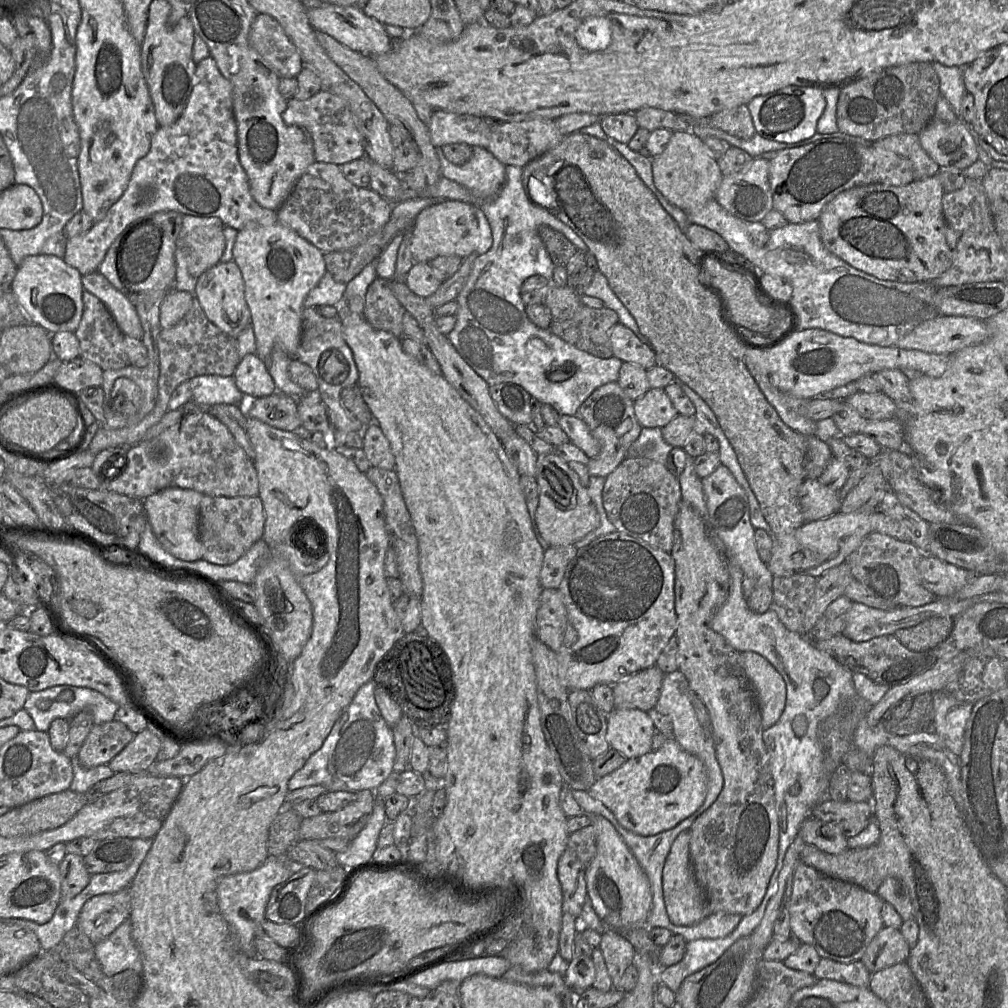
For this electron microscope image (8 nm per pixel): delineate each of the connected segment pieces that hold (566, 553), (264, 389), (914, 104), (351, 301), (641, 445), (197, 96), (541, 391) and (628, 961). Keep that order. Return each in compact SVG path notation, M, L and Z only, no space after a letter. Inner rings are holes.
M574 544L553 546L545 550L539 575L543 588L558 588L560 586L567 565L576 552Z
M256 352L245 355L233 374L236 386L244 396L260 398L276 391L275 383L267 371L265 363Z
M929 62L888 67L842 86L837 102L838 130L867 141L889 135L918 134L935 117L939 77Z
M378 258L366 265L358 275L349 283L337 307L339 319L344 318L349 312L362 314L364 311L365 296L369 285L377 278L376 267Z
M642 427L639 437L628 449L628 457L643 457L666 466L672 449L662 438L661 428Z
M212 56L196 64L194 87L182 115L173 124L158 127L149 152L137 161L127 188L118 201L110 207L106 216L93 223L86 233L67 238L63 260L68 265L76 268L82 276L97 271L113 241L128 225L160 211L177 211L199 217L218 217L225 226L236 230L271 226L278 222L277 211L263 208L251 195L248 177L238 155L232 90L231 82L221 74Z
M506 165L506 180L499 193L490 200L478 203L490 223L493 244L489 251L476 257L471 273L455 299L458 303L457 320L447 337L463 359L489 386L514 383L522 386L536 403L550 404L560 415L577 415L581 404L596 388L618 381L623 361L614 355L603 359L579 350L556 336L549 328L539 328L528 318L521 297L523 282L533 275L542 275L551 281L555 267L540 238L540 227L548 226L561 232L578 251L586 253L589 249L568 225L530 200L523 187L522 171L523 167ZM559 372L569 372L569 377L562 381L550 380L550 375Z
M609 928L602 934L599 947L602 950L613 988L621 989L621 979L625 970L633 964L635 950L632 944L617 930Z

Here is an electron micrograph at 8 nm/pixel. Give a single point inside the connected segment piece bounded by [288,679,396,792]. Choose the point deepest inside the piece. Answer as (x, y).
(359, 753)

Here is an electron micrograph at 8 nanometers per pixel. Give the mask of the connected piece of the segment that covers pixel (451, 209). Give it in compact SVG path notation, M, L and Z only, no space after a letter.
M445 200L424 208L416 217L411 254L415 263L429 263L438 256L465 258L476 253L480 233L473 206L463 201Z

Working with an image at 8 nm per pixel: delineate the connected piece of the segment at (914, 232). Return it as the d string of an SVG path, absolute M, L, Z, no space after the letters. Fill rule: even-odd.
M938 173L903 186L875 183L845 190L825 206L818 218L821 240L832 254L878 279L930 282L953 262L953 249L946 241L944 193Z

